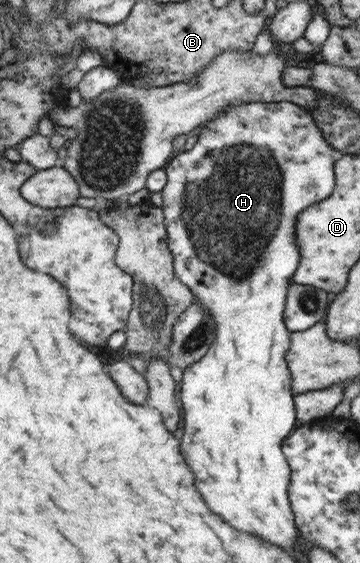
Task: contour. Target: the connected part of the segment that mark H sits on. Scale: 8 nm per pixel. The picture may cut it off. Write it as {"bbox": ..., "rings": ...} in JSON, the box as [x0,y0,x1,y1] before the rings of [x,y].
{"bbox":[161,102,342,547],"rings":[[[252,102],[229,106],[225,112],[202,125],[197,140],[186,152],[175,154],[163,167],[166,184],[161,190],[162,212],[165,213],[166,231],[169,232],[169,251],[173,256],[173,271],[178,279],[193,292],[207,316],[214,322],[214,341],[206,353],[187,368],[182,370],[182,451],[186,451],[186,459],[190,459],[190,467],[194,467],[194,475],[198,475],[198,487],[202,487],[202,495],[210,499],[210,507],[226,519],[226,523],[234,523],[238,531],[246,531],[250,535],[262,535],[262,539],[270,539],[270,543],[278,547],[292,547],[296,541],[296,526],[290,511],[286,488],[288,487],[289,467],[286,463],[280,444],[282,439],[292,431],[296,418],[292,407],[290,393],[291,375],[287,367],[286,353],[291,345],[290,332],[284,325],[282,313],[290,277],[298,265],[298,247],[294,237],[296,215],[308,205],[318,204],[332,194],[334,188],[333,163],[342,154],[327,142],[321,128],[310,111],[290,102]]]}

